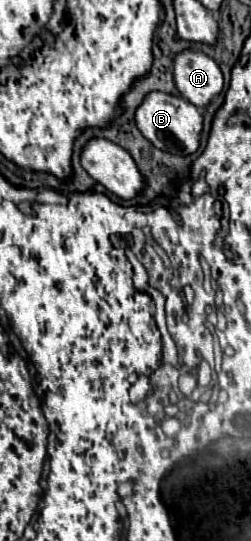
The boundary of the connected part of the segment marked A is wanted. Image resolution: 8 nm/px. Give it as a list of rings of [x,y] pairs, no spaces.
[[[184,50],[176,56],[174,82],[178,92],[198,108],[206,108],[224,88],[220,66],[196,50]]]

